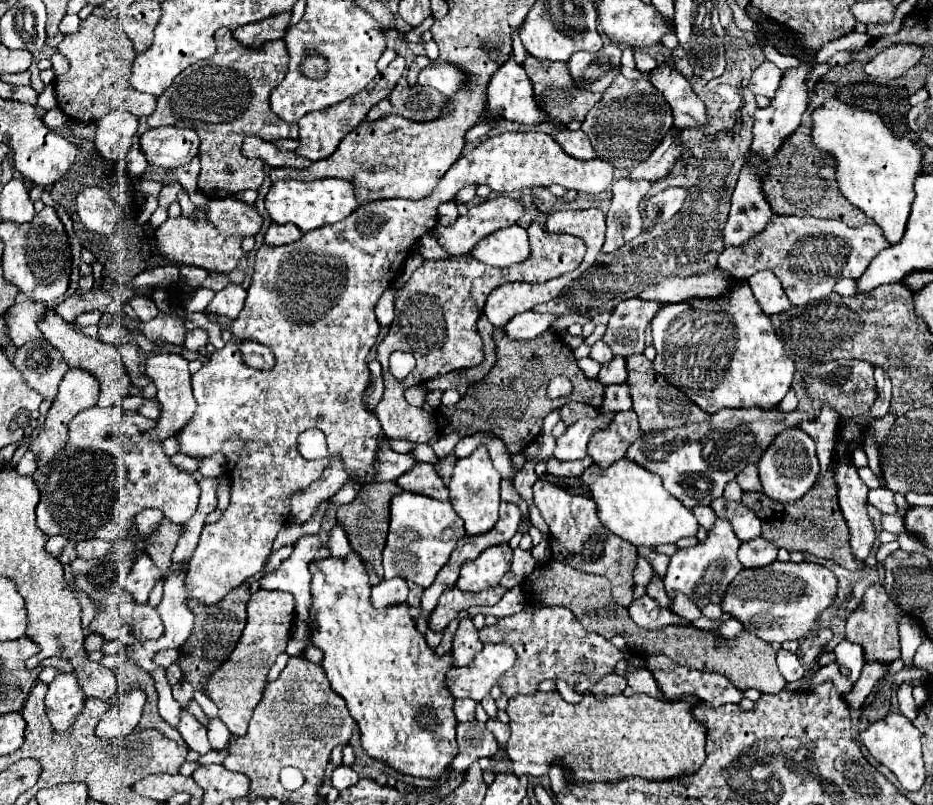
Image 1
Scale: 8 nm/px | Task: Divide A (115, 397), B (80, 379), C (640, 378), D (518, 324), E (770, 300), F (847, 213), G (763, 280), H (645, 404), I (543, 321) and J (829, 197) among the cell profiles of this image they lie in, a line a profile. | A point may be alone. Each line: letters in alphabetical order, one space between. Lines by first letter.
A
B
C H
D I
E G
F J

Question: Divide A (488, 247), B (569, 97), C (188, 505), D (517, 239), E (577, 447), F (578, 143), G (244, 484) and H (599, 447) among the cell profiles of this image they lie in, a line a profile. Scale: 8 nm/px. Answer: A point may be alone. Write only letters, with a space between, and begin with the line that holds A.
A D
B
C
E
F
G
H

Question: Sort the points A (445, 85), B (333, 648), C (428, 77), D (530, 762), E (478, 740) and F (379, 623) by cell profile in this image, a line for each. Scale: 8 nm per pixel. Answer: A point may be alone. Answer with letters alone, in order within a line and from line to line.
A C
B F
D
E

